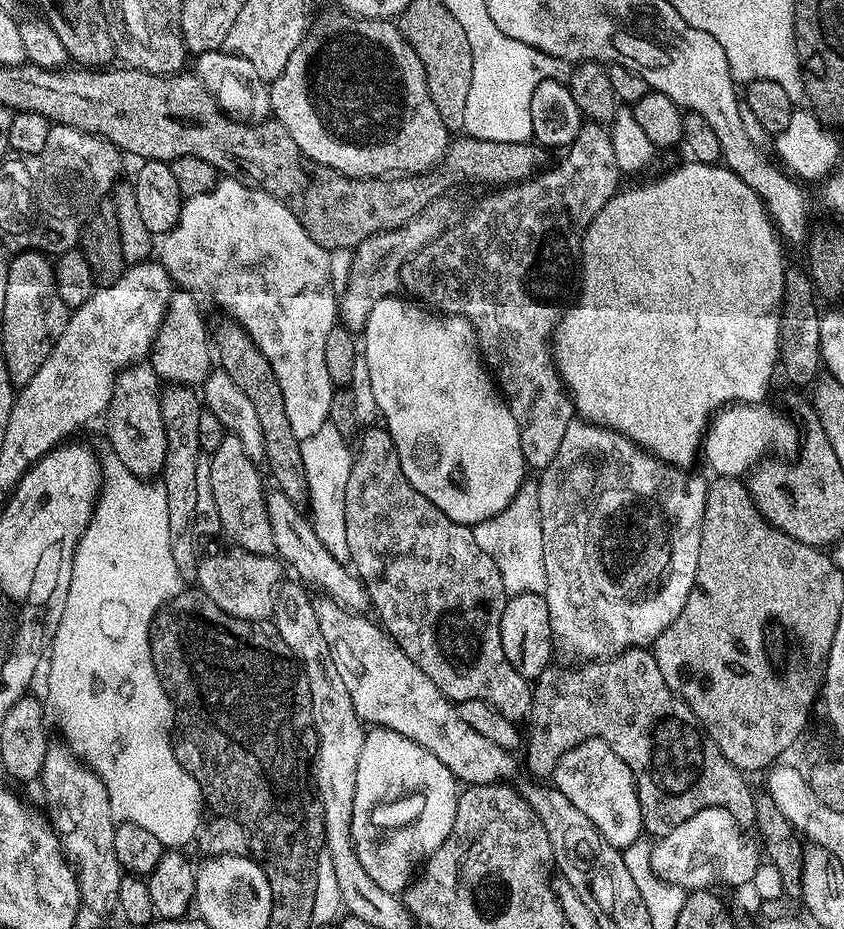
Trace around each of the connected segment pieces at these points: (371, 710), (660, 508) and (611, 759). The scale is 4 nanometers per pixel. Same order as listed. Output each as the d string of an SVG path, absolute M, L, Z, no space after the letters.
M320 598L315 601L316 613L318 614L318 626L322 626L322 638L326 638L326 646L330 646L330 654L334 658L334 666L338 666L338 674L342 674L342 682L346 685L346 691L350 693L350 702L354 702L354 710L360 715L361 721L365 725L375 726L377 728L389 728L398 734L402 734L406 738L410 738L410 742L418 742L418 746L422 746L426 750L430 750L430 754L434 754L434 758L438 758L438 762L442 762L442 766L446 766L452 775L456 777L461 785L469 784L498 784L501 782L511 781L512 775L516 772L516 760L511 751L502 746L494 746L494 742L489 742L487 738L482 738L482 734L478 734L478 730L473 730L468 723L462 722L462 714L459 707L453 701L446 698L446 694L442 694L442 690L438 690L438 686L434 686L434 682L430 682L430 678L426 678L426 674L422 674L422 670L418 670L418 666L414 666L414 662L410 662L410 658L401 648L393 642L392 637L384 631L379 623L367 620L369 617L364 614L353 614L351 611L345 610L339 604L335 604L333 600Z
M574 418L570 426L566 426L566 434L562 438L558 454L554 454L554 462L542 469L538 476L538 510L542 522L542 542L544 543L544 565L546 566L546 590L543 596L550 610L550 630L555 647L564 656L573 656L576 662L591 662L616 656L628 648L642 648L655 644L656 640L682 614L682 606L686 606L686 598L690 598L690 590L694 586L694 578L698 574L698 550L702 546L702 522L706 510L706 494L709 481L700 476L691 476L691 471L667 464L657 456L639 448L633 440L620 432L590 424L586 420Z
M587 740L570 751L562 754L554 773L555 788L560 790L578 808L586 814L594 826L601 830L608 828L643 829L642 806L638 802L638 790L634 774L614 750L601 740Z

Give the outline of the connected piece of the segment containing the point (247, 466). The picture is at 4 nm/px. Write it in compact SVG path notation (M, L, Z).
M225 434L218 450L210 453L210 490L214 494L214 506L218 506L218 518L223 535L228 535L235 547L250 554L271 556L276 551L274 530L270 530L270 514L266 514L266 487L260 477L257 461L246 454L238 438Z

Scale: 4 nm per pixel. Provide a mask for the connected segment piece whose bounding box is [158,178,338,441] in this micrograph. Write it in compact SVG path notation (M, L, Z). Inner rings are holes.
M231 178L217 179L215 186L210 190L187 197L180 205L180 217L176 225L158 240L158 262L168 272L168 277L172 279L173 285L193 294L205 292L224 311L224 314L240 324L246 330L246 334L250 334L250 338L258 346L258 350L262 350L262 354L266 354L266 362L270 362L270 366L274 366L274 378L278 378L278 386L282 386L282 402L286 402L286 418L290 420L290 430L294 430L294 438L301 441L310 438L310 434L322 430L322 426L329 423L331 414L334 385L330 374L326 371L326 338L330 334L330 330L337 327L338 324L338 293L330 282L328 253L329 249L318 246L318 242L314 242L314 238L310 238L310 234L306 234L302 222L298 222L298 218L294 218L294 214L290 214L287 206L278 202L278 198L257 188L246 186L241 180Z

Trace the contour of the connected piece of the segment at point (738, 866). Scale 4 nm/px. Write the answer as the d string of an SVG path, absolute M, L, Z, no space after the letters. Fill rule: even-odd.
M725 808L698 810L694 818L686 818L682 826L674 826L670 834L659 837L652 848L650 863L654 874L667 884L685 890L704 890L716 886L721 880L732 888L751 885L754 870L762 862L762 852L757 841L740 836L741 825Z

